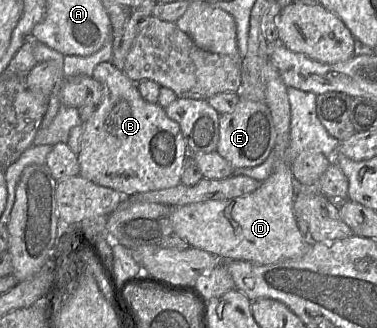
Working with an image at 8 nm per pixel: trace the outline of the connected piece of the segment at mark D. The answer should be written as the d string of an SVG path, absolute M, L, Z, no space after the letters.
M268 60L265 65L265 103L268 106L276 132L275 145L270 153L275 153L274 168L271 174L261 182L253 192L224 200L208 200L175 206L170 213L174 234L186 241L190 247L207 251L224 260L244 260L260 265L278 263L289 259L299 259L306 254L311 243L299 231L293 211L296 182L289 166L289 128L290 105L287 87L283 83L278 70Z

